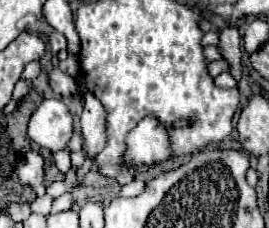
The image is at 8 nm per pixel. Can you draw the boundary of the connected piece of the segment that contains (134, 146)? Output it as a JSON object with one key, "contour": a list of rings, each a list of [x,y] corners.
{"contour":[[[144,118],[126,136],[126,160],[132,164],[158,164],[170,154],[168,134],[156,118]]]}

